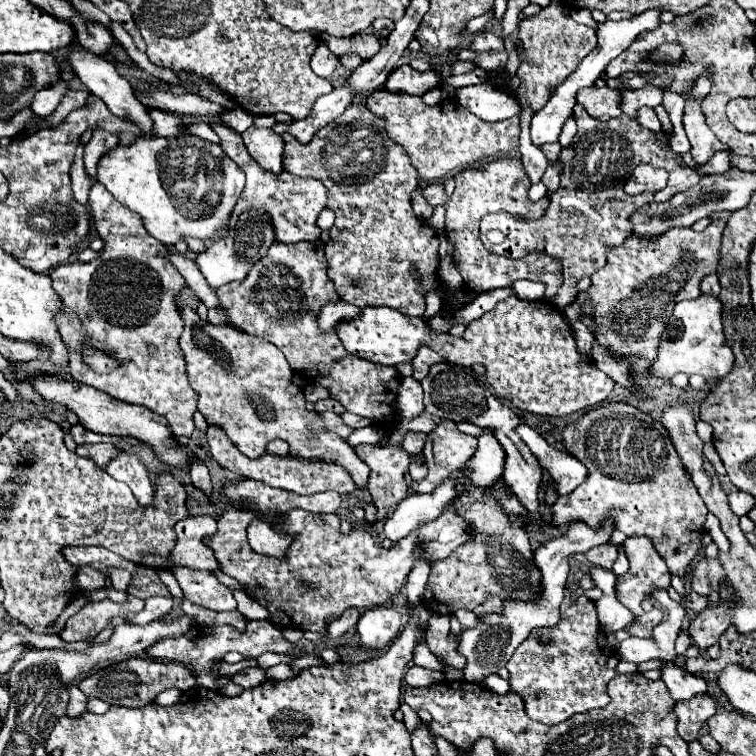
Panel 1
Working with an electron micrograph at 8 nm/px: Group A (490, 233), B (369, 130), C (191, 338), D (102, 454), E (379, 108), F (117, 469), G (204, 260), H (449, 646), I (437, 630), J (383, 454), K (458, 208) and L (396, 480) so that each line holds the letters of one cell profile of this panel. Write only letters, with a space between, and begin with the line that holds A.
A
B
C
D
E
F
G
H I
J L
K

